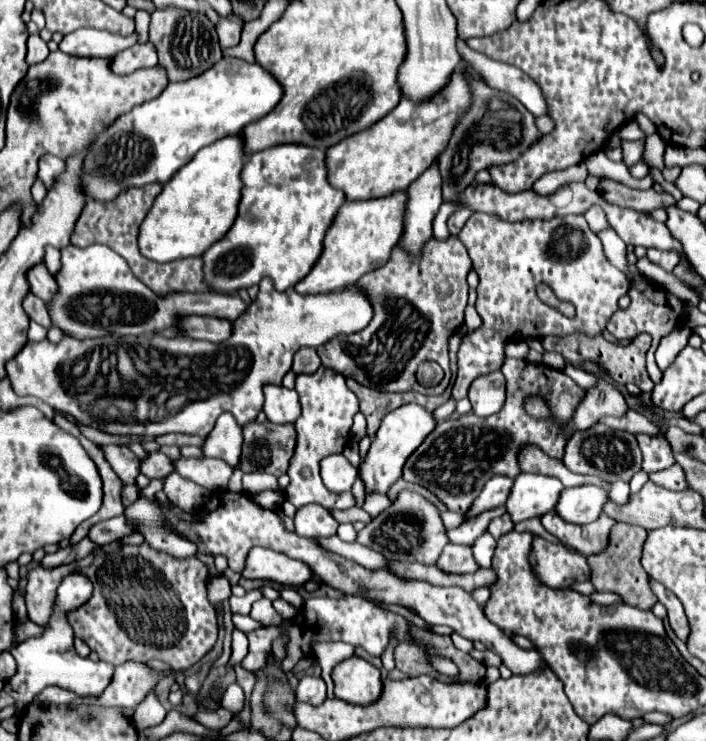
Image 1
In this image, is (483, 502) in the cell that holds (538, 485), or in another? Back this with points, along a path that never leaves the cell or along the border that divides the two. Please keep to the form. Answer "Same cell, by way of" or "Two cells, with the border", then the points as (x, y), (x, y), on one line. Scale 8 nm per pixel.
Two cells, with the border (504, 505), (504, 501), (507, 501), (508, 493), (511, 491), (512, 485), (514, 484), (514, 479)

